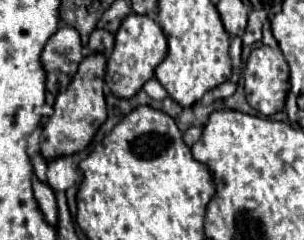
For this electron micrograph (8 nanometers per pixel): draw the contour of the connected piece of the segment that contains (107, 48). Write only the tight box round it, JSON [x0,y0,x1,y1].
[88,28,114,56]

